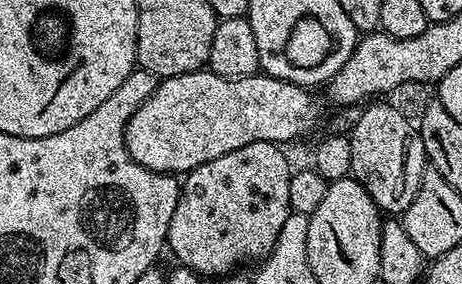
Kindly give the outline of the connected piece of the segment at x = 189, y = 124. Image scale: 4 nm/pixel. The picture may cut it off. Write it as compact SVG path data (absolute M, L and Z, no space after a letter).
M210 70L168 76L156 83L151 97L135 111L133 118L129 118L125 144L133 162L154 172L168 174L186 174L197 166L205 166L205 162L213 162L213 158L221 158L221 154L229 154L229 150L241 150L241 146L249 146L249 142L264 140L270 144L287 146L290 140L299 140L318 124L320 127L319 100L311 92L314 91L304 85L278 80L266 74L246 76L240 80L230 80Z

